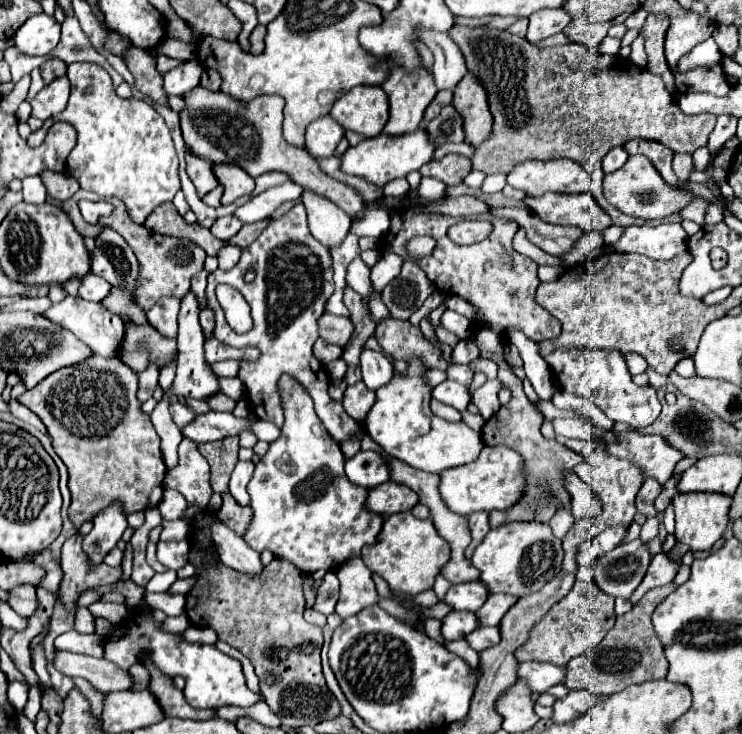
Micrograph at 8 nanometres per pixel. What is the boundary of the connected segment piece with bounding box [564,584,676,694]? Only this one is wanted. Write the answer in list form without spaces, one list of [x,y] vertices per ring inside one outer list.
[[[674,584],[652,588],[650,592],[646,592],[642,596],[642,600],[638,604],[634,604],[634,608],[628,614],[618,616],[614,628],[604,636],[604,640],[592,652],[584,652],[582,656],[576,656],[566,664],[568,676],[566,676],[564,684],[570,690],[586,688],[592,694],[616,694],[632,684],[666,678],[668,660],[662,652],[660,640],[656,638],[656,634],[652,630],[650,616],[654,612],[654,608],[660,604],[660,600],[664,600],[674,588],[676,588]]]

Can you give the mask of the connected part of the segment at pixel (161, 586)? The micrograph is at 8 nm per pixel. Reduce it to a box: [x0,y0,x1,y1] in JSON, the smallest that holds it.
[145,570,177,594]

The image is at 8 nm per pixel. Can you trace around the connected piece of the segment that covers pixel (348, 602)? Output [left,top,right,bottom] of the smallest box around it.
[336,558,378,618]

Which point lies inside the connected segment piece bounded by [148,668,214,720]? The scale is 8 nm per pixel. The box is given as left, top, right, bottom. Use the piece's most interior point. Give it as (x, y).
(172, 702)

